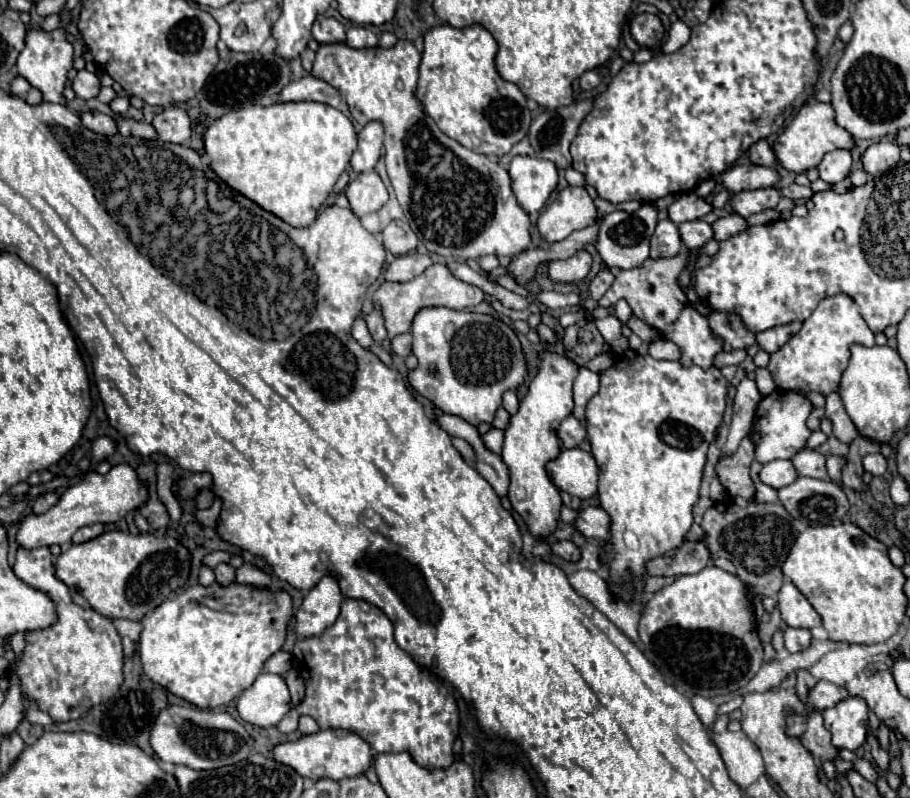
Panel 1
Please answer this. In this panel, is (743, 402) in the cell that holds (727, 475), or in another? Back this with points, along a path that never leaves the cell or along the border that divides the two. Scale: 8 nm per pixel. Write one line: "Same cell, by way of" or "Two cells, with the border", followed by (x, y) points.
Two cells, with the border (723, 456), (728, 456), (732, 453), (735, 453), (736, 449), (738, 449), (738, 447), (740, 446), (740, 441), (742, 441), (744, 437), (748, 436)

